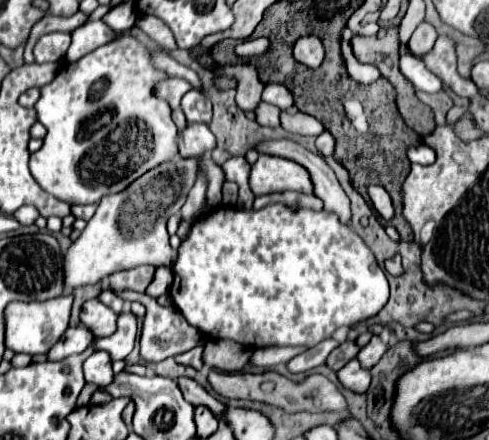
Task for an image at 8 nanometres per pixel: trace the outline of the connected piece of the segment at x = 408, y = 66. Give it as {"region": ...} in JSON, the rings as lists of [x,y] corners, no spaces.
{"region":[[[409,53],[401,55],[401,73],[413,83],[415,89],[421,89],[427,93],[435,93],[443,87],[441,79],[435,73],[431,73],[421,59],[417,59]]]}

